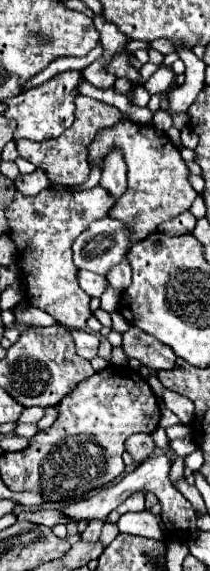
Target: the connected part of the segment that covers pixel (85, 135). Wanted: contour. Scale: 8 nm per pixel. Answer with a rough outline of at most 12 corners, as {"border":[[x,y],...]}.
{"border":[[76,97],[76,119],[56,139],[16,141],[54,185],[80,185],[88,147],[120,109]]}

